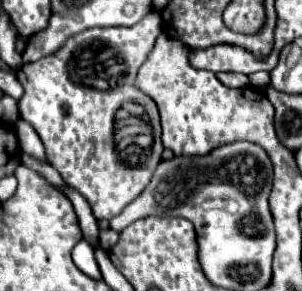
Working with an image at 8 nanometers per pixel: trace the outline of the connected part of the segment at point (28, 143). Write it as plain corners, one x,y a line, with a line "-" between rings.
24,120
16,122
16,134
20,134
20,144
22,144
22,152
40,160
40,162
48,162
44,146
38,138
38,134
32,130
32,126
26,126

